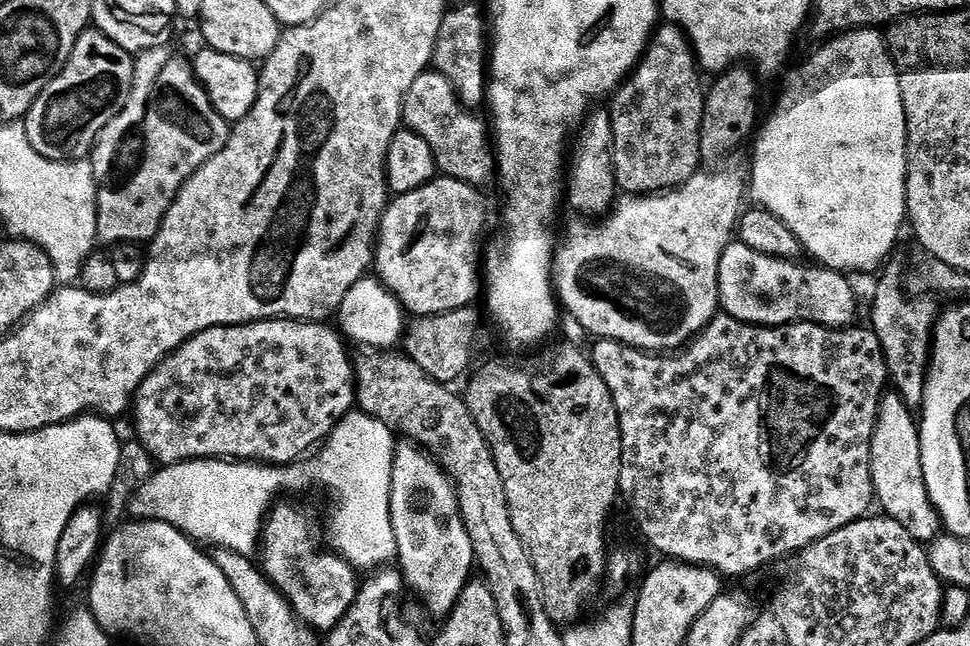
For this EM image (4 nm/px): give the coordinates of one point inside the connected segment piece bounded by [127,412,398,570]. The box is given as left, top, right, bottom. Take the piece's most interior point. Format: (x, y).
(355, 463)

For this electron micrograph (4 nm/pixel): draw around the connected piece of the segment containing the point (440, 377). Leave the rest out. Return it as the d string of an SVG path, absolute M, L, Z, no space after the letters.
M475 307L459 308L438 316L418 316L407 325L402 337L402 348L422 370L441 384L451 385L468 368L476 347L484 340L484 328Z

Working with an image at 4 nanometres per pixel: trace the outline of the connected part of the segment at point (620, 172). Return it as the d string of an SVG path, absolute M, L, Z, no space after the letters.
M671 22L661 23L653 35L652 43L644 51L643 58L610 100L612 166L616 174L616 187L621 193L650 196L671 192L701 171L700 135L706 95L706 80L704 84L703 78L705 79L688 35Z

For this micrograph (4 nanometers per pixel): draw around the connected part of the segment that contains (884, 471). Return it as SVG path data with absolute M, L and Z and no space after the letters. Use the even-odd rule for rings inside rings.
M896 392L883 395L871 439L871 478L883 513L909 531L916 541L930 544L941 533L942 525L926 490L919 427L911 414L911 409Z

